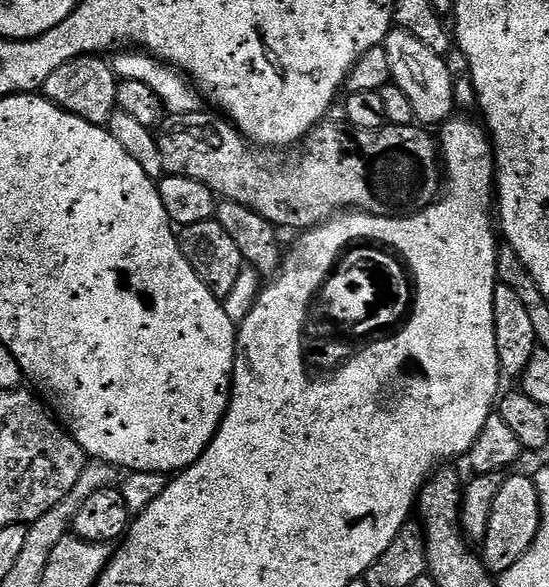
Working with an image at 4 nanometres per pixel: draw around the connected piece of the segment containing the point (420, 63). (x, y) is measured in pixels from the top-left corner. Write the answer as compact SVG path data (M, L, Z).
M400 29L389 32L384 41L384 49L391 61L391 82L399 85L403 93L411 101L411 109L415 109L417 123L430 125L429 123L444 124L445 120L454 114L453 111L453 75L449 72L446 60L436 55L419 37L411 37L411 33Z

